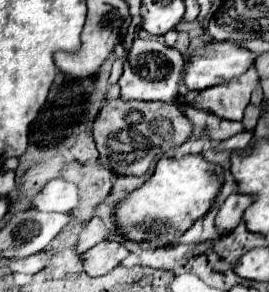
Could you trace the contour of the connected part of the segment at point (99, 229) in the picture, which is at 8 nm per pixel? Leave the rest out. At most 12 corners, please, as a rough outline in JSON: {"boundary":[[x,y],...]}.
{"boundary":[[99,216],[81,230],[77,252],[107,240],[111,230]]}

